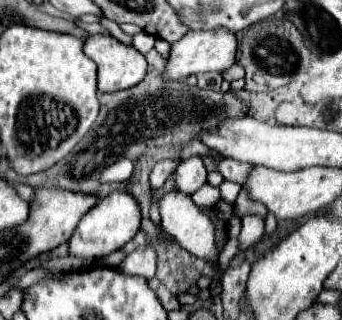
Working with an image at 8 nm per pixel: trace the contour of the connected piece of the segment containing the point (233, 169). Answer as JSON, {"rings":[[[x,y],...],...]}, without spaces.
{"rings":[[[212,158],[214,164],[216,164],[216,172],[220,172],[224,176],[224,180],[232,180],[232,182],[238,182],[238,184],[244,184],[248,172],[252,170],[250,164],[242,164],[242,162],[234,162],[234,160],[228,160],[228,158]]]}

